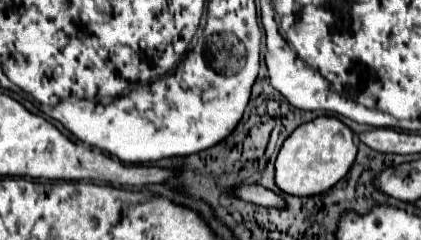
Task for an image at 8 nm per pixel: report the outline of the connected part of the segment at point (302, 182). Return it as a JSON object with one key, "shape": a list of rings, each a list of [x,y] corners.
{"shape":[[[318,117],[300,125],[282,145],[276,159],[276,187],[286,195],[310,197],[328,191],[350,169],[356,157],[352,131],[334,117]]]}

